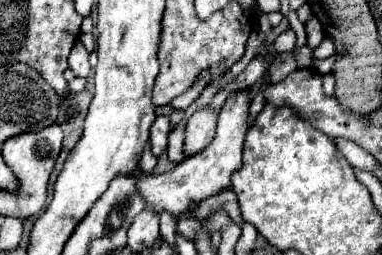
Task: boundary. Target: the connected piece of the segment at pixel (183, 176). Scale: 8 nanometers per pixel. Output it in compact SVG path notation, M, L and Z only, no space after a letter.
M251 86L233 92L227 100L223 110L219 112L217 120L217 134L211 140L205 150L187 156L181 164L177 164L171 172L165 172L161 176L145 176L137 174L137 192L141 198L145 198L147 208L153 208L153 212L161 214L167 210L175 218L183 214L191 202L201 202L209 196L219 194L221 190L229 188L231 184L231 172L241 168L241 150L243 150L243 140L249 128L249 104L251 104Z

